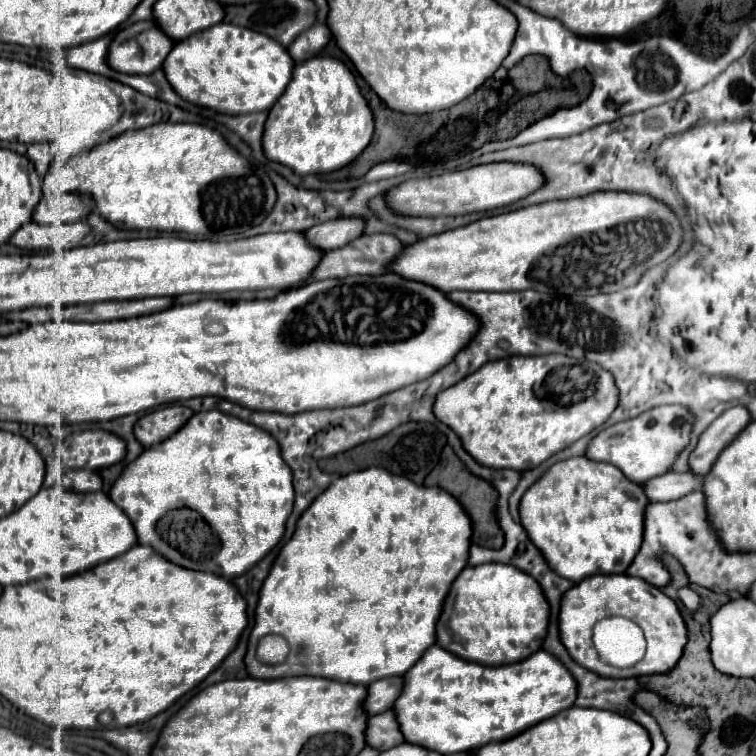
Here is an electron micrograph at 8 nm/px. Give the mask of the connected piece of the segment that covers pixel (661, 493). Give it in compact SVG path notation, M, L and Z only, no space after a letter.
M664 473L652 481L642 485L644 495L650 501L674 501L690 491L702 489L702 477L694 477L692 473Z

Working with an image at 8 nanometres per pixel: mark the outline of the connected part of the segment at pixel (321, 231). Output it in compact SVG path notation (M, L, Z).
M356 217L332 219L326 223L314 225L312 229L306 229L304 237L308 237L308 243L312 247L316 247L320 251L332 251L332 249L346 245L354 237L360 237L362 229L364 229L362 219L356 219Z

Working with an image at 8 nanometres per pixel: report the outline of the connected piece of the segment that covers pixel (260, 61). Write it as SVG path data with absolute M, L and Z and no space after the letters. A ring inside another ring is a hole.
M218 23L174 43L162 69L172 89L176 89L184 101L236 115L268 111L284 93L292 77L294 61L288 51L270 37L232 23Z

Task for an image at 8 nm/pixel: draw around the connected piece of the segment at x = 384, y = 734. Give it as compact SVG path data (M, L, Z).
M394 711L378 713L376 717L368 717L366 737L368 737L368 747L378 749L378 751L386 751L386 749L392 749L392 747L404 743L404 737L398 729Z

